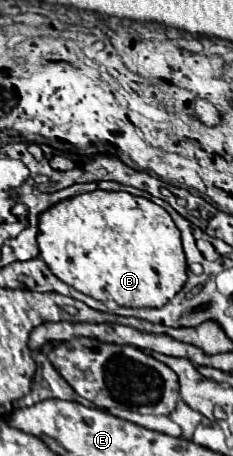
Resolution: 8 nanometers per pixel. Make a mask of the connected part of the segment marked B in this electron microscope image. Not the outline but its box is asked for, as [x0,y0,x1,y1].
[38,191,186,307]

